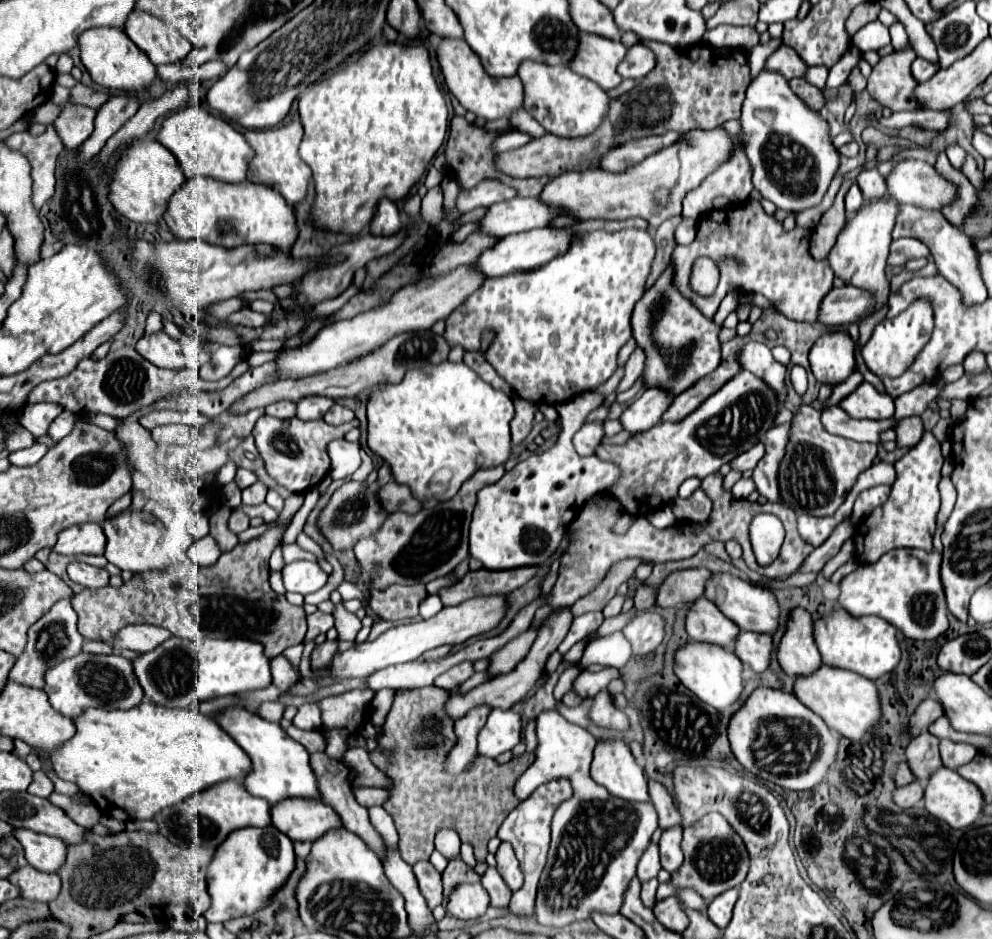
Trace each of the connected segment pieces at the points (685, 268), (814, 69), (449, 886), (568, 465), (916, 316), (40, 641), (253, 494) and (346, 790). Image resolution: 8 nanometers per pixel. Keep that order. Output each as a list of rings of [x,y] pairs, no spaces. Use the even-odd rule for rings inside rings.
[[[748,200],[744,206],[728,208],[728,212],[714,210],[700,222],[698,236],[692,244],[676,246],[672,254],[672,282],[676,284],[680,294],[688,298],[690,292],[686,292],[686,286],[692,262],[700,256],[710,256],[720,266],[718,290],[712,298],[694,296],[692,302],[698,310],[702,310],[702,314],[708,314],[708,318],[716,314],[728,288],[736,286],[742,288],[744,292],[764,294],[774,304],[774,308],[788,320],[814,322],[820,298],[824,298],[824,294],[830,292],[834,274],[826,260],[816,262],[810,256],[808,252],[810,234],[812,232],[808,228],[798,228],[798,226],[792,232],[786,232],[782,224],[774,220],[774,216],[764,214],[758,200]],[[730,256],[734,260],[730,260]]]
[[[810,66],[806,72],[806,80],[810,84],[816,84],[822,92],[826,90],[826,78],[828,78],[828,68],[826,66]]]
[[[458,856],[458,858],[454,858],[454,860],[446,866],[446,870],[444,870],[444,874],[442,874],[442,880],[444,880],[444,902],[442,902],[442,906],[446,908],[446,906],[448,906],[448,898],[450,898],[450,894],[452,894],[452,890],[454,890],[456,886],[480,882],[480,876],[478,876],[474,870],[470,870],[470,868],[460,860],[460,856]]]
[[[584,392],[576,398],[556,404],[562,432],[556,444],[530,458],[518,462],[496,484],[478,492],[474,518],[470,524],[470,556],[478,558],[488,570],[512,570],[522,566],[542,566],[558,550],[570,522],[580,512],[582,504],[612,486],[620,470],[596,456],[578,456],[572,446],[572,436],[586,422],[586,416],[606,400],[604,394]]]
[[[926,300],[914,302],[904,314],[896,316],[894,320],[882,320],[874,328],[868,344],[862,348],[864,366],[870,372],[874,372],[878,378],[898,378],[898,376],[902,376],[904,370],[908,370],[912,366],[912,362],[916,360],[920,350],[930,340],[932,326],[934,326],[934,318],[932,318],[932,310],[930,310],[930,302],[926,302]]]
[[[64,598],[56,602],[48,610],[48,614],[44,614],[28,630],[28,644],[24,652],[16,658],[16,664],[10,670],[10,680],[32,688],[44,688],[44,670],[48,670],[48,666],[56,666],[56,662],[62,662],[62,658],[70,658],[72,654],[78,654],[82,650],[82,642],[84,638],[78,632],[78,614],[74,612],[70,598]]]
[[[254,482],[250,488],[242,490],[242,504],[244,506],[258,506],[264,502],[268,488],[262,482]]]
[[[324,752],[312,754],[312,756],[310,756],[310,766],[312,766],[312,770],[314,770],[314,776],[316,776],[316,784],[318,784],[322,802],[330,804],[330,806],[338,812],[338,816],[340,816],[340,820],[342,820],[342,826],[344,826],[346,830],[350,830],[350,832],[354,832],[356,836],[360,836],[360,838],[366,842],[366,846],[368,846],[380,860],[384,860],[384,842],[382,842],[380,834],[374,830],[374,826],[370,824],[368,808],[360,806],[360,804],[356,802],[356,798],[354,798],[352,786],[350,786],[350,782],[348,782],[348,768],[346,768],[344,764],[340,764],[338,760],[328,758]]]

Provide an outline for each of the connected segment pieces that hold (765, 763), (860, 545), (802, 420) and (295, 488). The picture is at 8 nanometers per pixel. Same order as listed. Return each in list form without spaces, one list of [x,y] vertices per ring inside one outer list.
[[[756,688],[742,704],[742,708],[732,714],[728,722],[728,740],[732,754],[748,772],[756,774],[758,778],[766,778],[768,782],[774,782],[786,790],[808,790],[824,778],[830,764],[836,760],[840,738],[824,724],[818,714],[806,708],[794,694],[774,688]]]
[[[926,432],[922,440],[894,464],[896,482],[892,484],[888,500],[878,506],[862,524],[858,524],[852,536],[858,562],[862,562],[864,556],[862,564],[874,564],[882,554],[894,548],[932,550],[932,534],[936,530],[936,514],[940,510],[938,480],[942,462],[944,458],[938,440],[930,432]]]
[[[802,406],[792,422],[790,442],[778,474],[782,500],[796,514],[832,516],[846,500],[846,494],[856,484],[858,476],[872,466],[878,448],[876,444],[860,444],[826,432],[820,422],[820,412],[812,406]]]
[[[266,414],[258,418],[252,434],[256,438],[256,448],[258,448],[260,458],[264,460],[266,472],[288,492],[304,494],[306,490],[320,484],[320,480],[330,470],[330,456],[328,456],[326,446],[332,440],[344,438],[344,434],[356,426],[358,426],[358,420],[342,424],[342,426],[330,426],[324,420],[312,420],[312,422],[304,422],[300,418],[280,420],[280,418],[272,418]]]

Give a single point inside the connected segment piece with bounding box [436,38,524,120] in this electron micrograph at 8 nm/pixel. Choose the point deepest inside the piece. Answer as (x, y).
(489, 98)

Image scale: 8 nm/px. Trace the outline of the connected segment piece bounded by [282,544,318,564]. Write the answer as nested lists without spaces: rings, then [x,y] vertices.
[[[290,544],[290,546],[282,546],[282,552],[284,552],[284,560],[286,560],[286,564],[290,564],[290,562],[296,562],[296,560],[318,560],[314,554],[310,554],[310,552],[306,552],[306,550],[302,550],[298,544]]]

